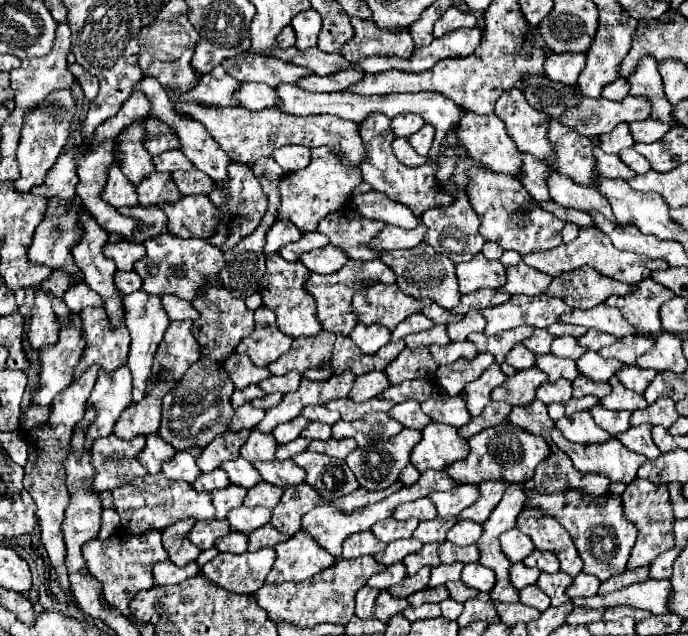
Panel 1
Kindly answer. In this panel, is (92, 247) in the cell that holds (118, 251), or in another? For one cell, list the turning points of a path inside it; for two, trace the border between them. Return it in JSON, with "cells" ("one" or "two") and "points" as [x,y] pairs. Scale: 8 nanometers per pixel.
{"cells":"two","points":[[109,241],[106,242],[106,244],[104,244],[102,252],[104,256],[107,256],[108,258],[114,260],[117,269]]}

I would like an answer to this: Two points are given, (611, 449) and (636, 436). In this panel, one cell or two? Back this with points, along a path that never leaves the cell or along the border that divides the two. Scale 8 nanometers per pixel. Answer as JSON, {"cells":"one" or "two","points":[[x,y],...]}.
{"cells":"two","points":[[616,437],[628,450],[643,454],[647,460]]}

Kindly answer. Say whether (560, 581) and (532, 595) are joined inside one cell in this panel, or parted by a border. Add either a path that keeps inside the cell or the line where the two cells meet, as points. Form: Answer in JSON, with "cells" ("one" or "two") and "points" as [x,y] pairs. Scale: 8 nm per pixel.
{"cells":"two","points":[[536,585],[540,587],[540,590],[542,590],[542,592],[545,592],[550,597],[551,605]]}

